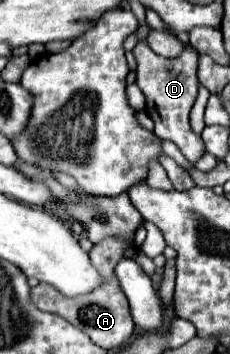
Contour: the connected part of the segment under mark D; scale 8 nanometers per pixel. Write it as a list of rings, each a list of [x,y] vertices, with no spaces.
[[[142,26],[136,30],[136,34],[140,38],[134,48],[134,56],[136,56],[136,64],[138,64],[136,66],[136,84],[140,86],[140,90],[146,96],[146,112],[154,120],[154,134],[158,138],[172,140],[182,150],[182,154],[194,164],[206,152],[202,138],[196,136],[188,124],[188,114],[190,114],[190,108],[198,94],[198,78],[196,78],[198,52],[194,48],[186,46],[178,58],[174,58],[174,60],[162,58],[148,48],[148,44],[146,44],[148,30],[150,30],[148,26]]]

